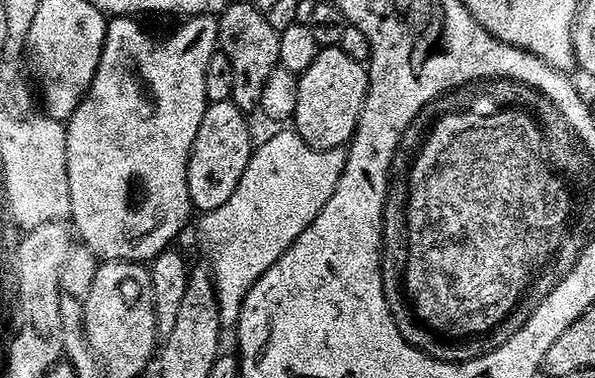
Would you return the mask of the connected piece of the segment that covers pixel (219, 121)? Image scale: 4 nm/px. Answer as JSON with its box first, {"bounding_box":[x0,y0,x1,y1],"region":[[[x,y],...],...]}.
{"bounding_box":[188,100,253,214],"region":[[[224,100],[221,104],[209,103],[208,112],[198,130],[198,138],[192,147],[192,156],[188,159],[188,189],[197,213],[207,214],[230,202],[253,151],[248,120],[236,102]]]}

